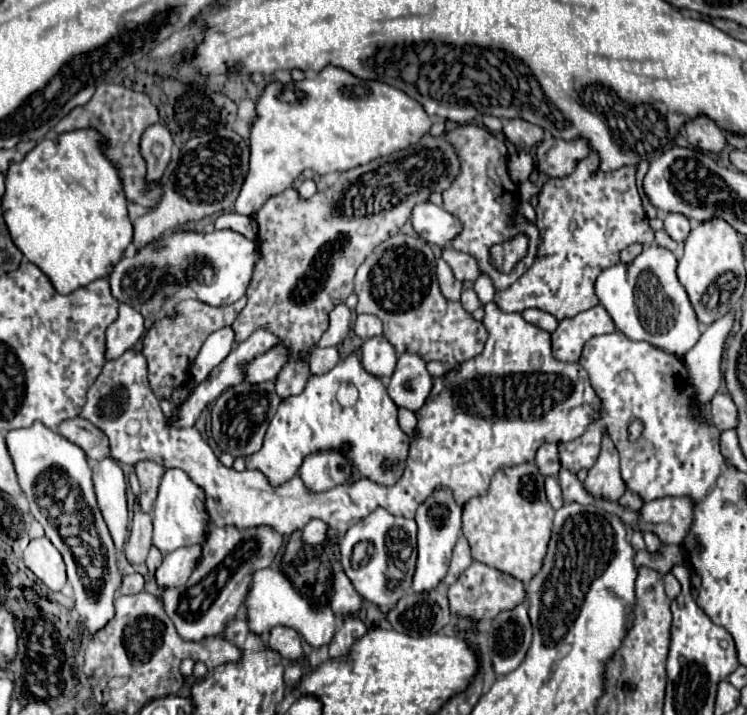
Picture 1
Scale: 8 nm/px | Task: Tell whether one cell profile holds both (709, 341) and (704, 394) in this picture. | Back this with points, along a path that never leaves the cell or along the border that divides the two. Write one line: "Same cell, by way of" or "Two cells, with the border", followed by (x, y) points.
Same cell, by way of (710, 368)

